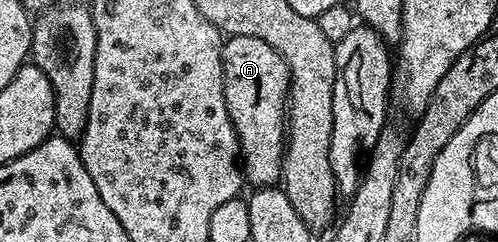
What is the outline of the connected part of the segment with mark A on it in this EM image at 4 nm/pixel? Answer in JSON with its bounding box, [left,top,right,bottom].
[221,35,289,189]

